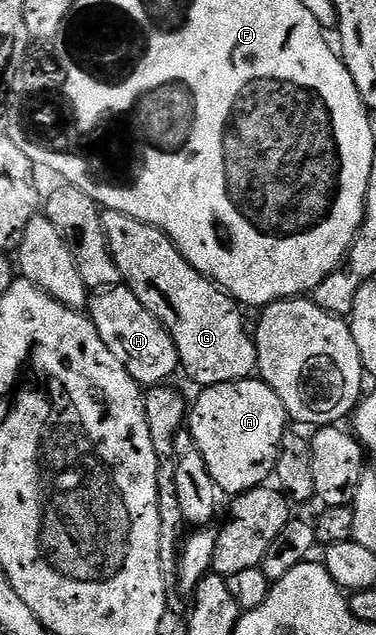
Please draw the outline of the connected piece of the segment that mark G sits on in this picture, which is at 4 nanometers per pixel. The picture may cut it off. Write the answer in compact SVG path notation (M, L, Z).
M108 209L102 214L102 225L123 286L129 287L134 297L138 297L138 301L142 301L142 305L146 305L146 309L150 309L150 313L168 330L178 349L183 374L188 374L194 382L200 383L201 388L250 379L257 374L255 338L250 334L249 328L248 331L244 328L241 308L227 291L217 287L211 279L189 265L171 239L149 223L138 221L121 211Z

